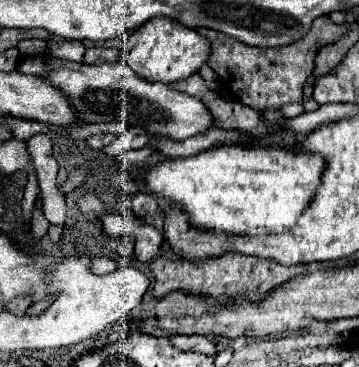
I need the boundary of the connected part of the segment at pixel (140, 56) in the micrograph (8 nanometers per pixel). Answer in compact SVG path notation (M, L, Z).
M153 17L141 29L131 33L123 47L123 63L133 69L139 77L153 83L175 83L195 75L201 65L209 61L209 41L201 37L195 29L185 29L185 25L177 25L177 21L169 17Z

